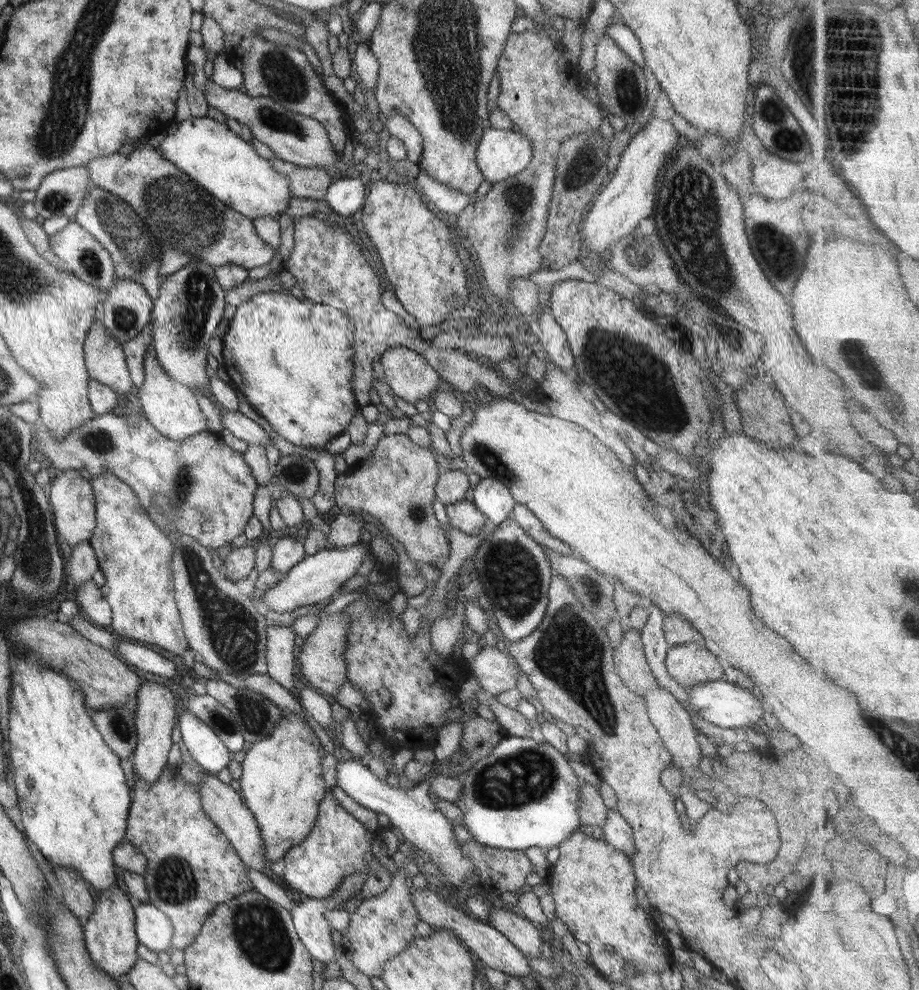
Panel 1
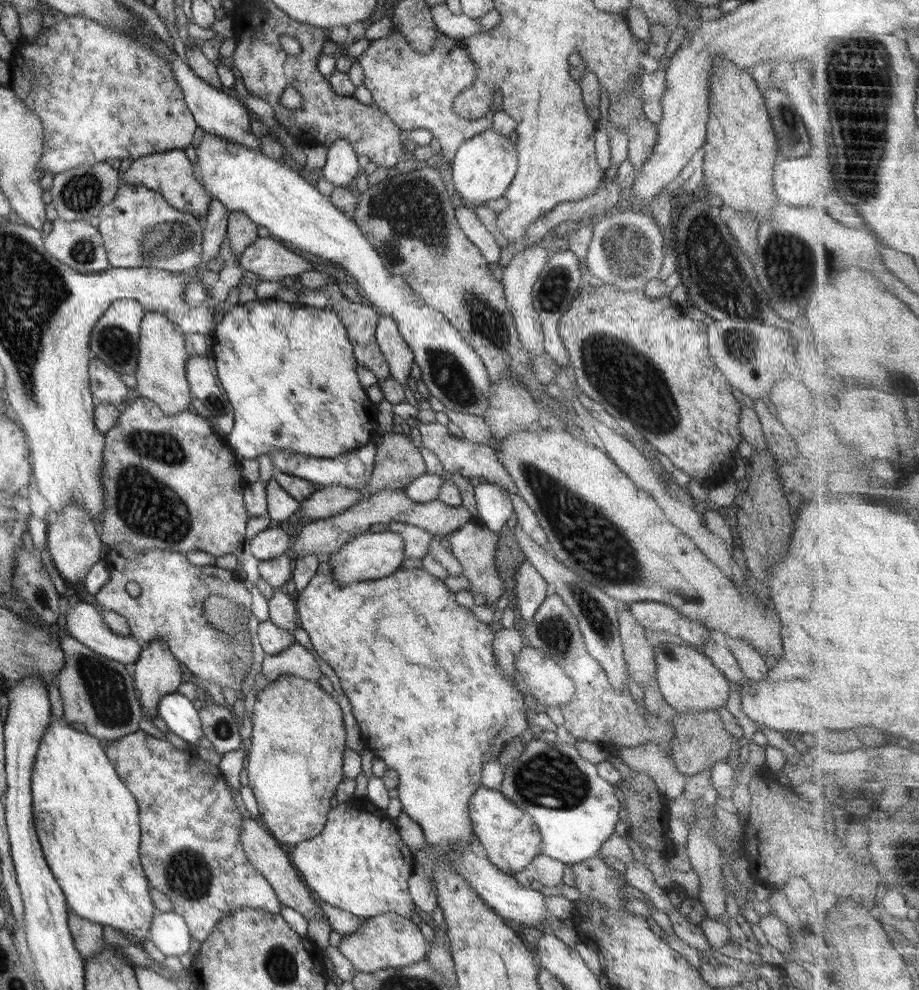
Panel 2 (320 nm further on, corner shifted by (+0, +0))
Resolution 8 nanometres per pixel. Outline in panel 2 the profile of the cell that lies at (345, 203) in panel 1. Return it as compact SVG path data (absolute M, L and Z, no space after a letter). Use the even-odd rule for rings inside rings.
M337 139L325 148L325 164L322 166L322 176L335 187L347 187L354 180L359 166L357 165L357 154L352 144L345 139Z

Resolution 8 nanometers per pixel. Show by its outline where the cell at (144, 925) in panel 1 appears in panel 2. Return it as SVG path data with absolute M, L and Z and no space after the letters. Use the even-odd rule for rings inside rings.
M157 912L149 927L148 939L165 957L179 957L189 950L188 925L176 912Z

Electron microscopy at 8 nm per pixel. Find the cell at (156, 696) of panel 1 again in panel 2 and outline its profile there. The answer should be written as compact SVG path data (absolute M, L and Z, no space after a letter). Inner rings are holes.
M153 639L141 647L137 660L131 664L134 688L139 691L138 701L151 716L157 716L157 701L161 695L177 692L181 684L181 670L178 660L171 654L161 639Z

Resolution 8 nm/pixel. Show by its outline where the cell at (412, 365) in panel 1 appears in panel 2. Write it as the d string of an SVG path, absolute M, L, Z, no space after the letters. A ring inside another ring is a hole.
M377 311L375 340L388 364L390 377L395 379L403 389L415 383L415 369L412 354L400 339L395 321L389 315Z

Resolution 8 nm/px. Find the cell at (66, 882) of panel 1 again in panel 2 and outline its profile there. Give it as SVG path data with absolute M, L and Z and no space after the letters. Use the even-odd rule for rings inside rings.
M70 910L67 924L73 938L73 948L76 948L81 961L85 962L89 957L97 957L101 953L104 946L103 926L89 922Z

